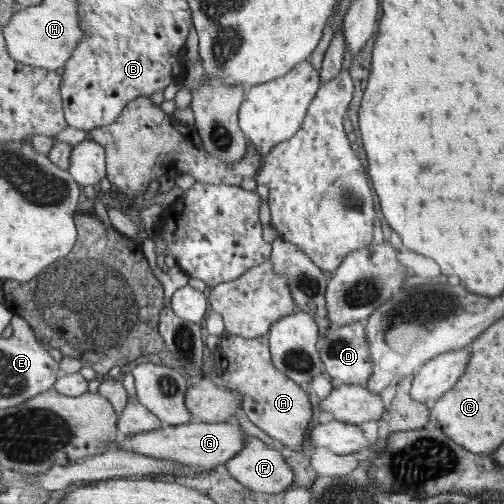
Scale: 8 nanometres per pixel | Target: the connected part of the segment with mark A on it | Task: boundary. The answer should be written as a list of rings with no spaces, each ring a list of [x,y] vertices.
[[[225,335],[219,355],[224,385],[243,395],[241,406],[249,420],[275,440],[277,445],[286,445],[293,451],[303,450],[313,420],[311,395],[276,367],[270,351],[270,338],[249,339]]]

